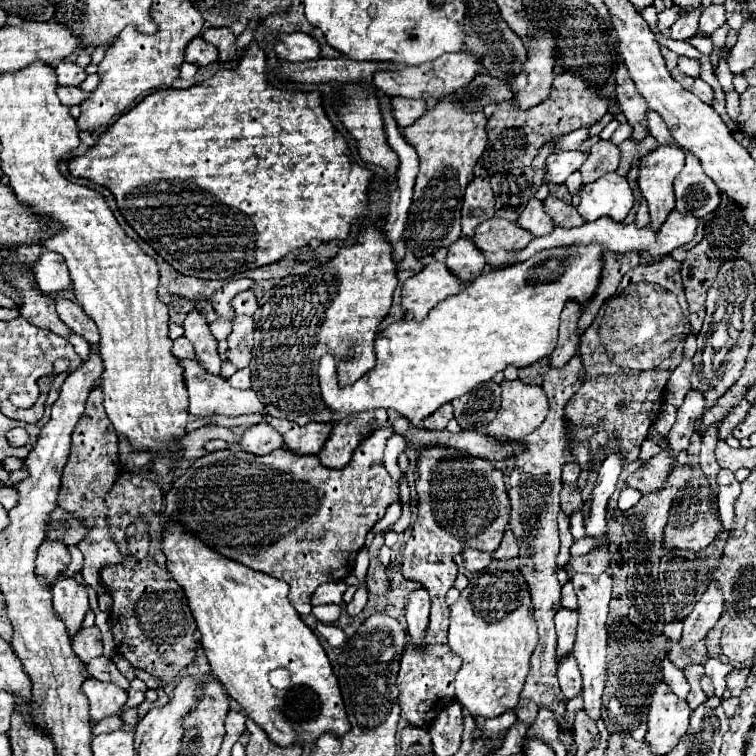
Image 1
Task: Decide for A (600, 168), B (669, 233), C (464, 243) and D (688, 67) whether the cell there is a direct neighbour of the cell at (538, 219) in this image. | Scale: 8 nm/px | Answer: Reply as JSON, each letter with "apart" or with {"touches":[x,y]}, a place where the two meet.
{"A":"apart","B":{"touches":[546,234]},"C":"apart","D":"apart"}

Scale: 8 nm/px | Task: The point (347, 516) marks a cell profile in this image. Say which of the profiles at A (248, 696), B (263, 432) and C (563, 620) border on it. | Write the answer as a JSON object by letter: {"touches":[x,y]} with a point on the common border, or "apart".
{"A":{"touches":[239,562]},"B":{"touches":[255,453]},"C":"apart"}

